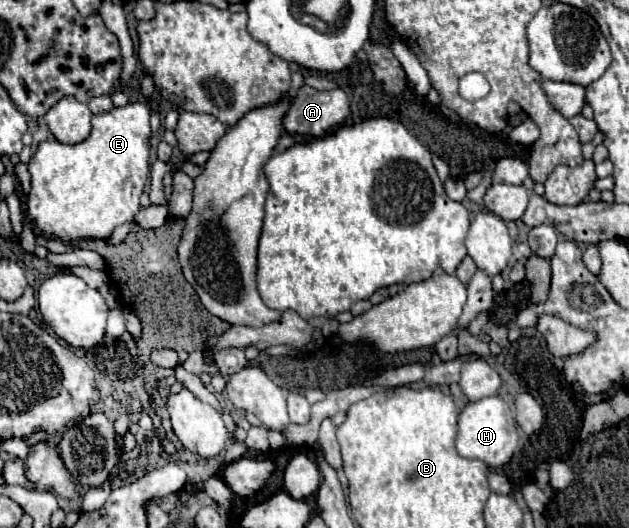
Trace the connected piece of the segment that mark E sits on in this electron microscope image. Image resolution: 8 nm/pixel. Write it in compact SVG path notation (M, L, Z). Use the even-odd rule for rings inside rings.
M132 102L124 108L98 114L92 120L90 136L74 146L60 144L58 140L42 142L28 164L28 172L28 216L44 234L62 244L72 244L74 240L108 240L116 226L136 216L140 194L150 178L150 108L146 104Z

